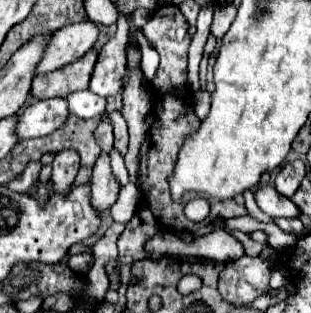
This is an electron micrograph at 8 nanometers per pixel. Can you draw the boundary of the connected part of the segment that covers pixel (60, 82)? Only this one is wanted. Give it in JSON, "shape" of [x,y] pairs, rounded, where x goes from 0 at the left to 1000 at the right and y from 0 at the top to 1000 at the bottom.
{"shape":[[[293,153],[260,192],[215,204],[164,236],[113,243],[100,300],[113,313],[177,313],[177,307],[209,313],[215,300],[228,300],[241,288],[280,288],[312,179],[318,179],[318,160]]]}

